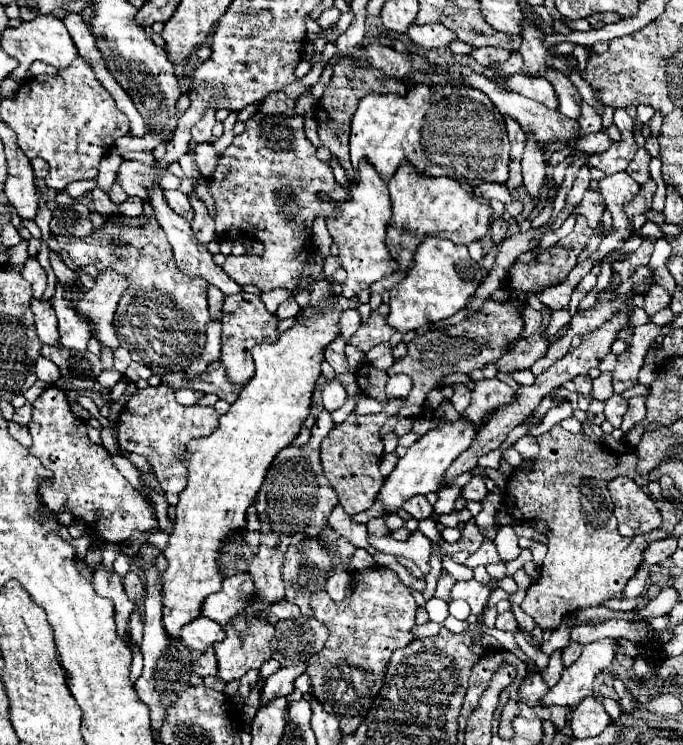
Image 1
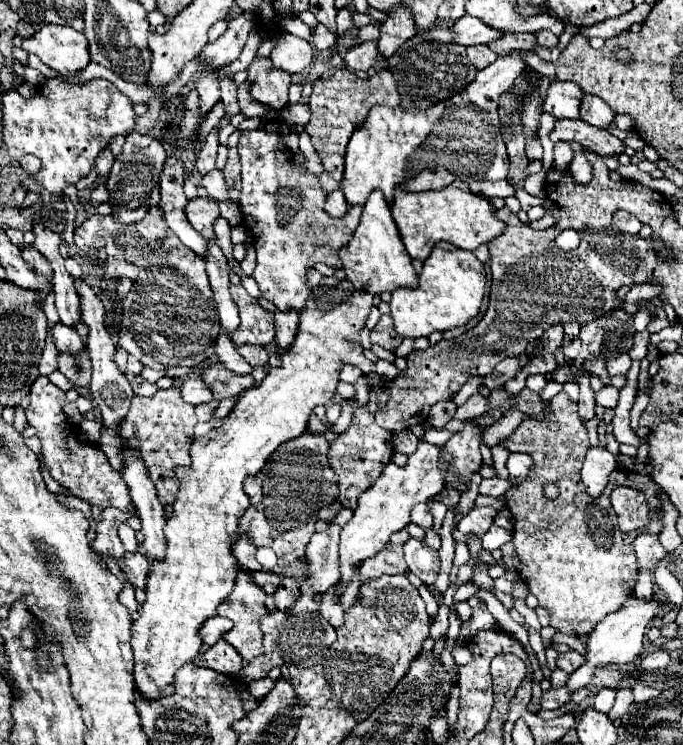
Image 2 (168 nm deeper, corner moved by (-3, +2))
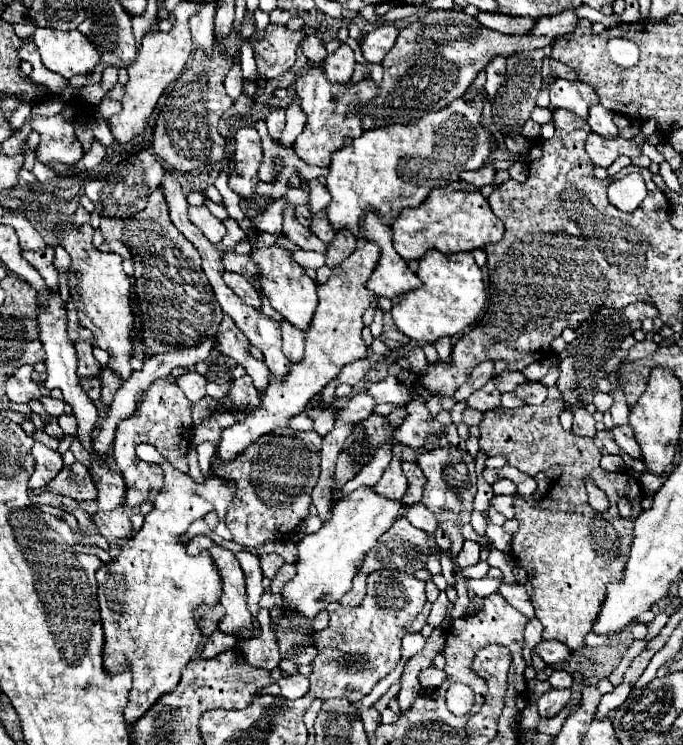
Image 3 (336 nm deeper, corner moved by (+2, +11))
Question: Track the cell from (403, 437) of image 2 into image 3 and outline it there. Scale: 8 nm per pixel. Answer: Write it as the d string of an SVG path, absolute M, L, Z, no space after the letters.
M397 446L393 448L393 460L391 464L387 466L385 474L381 476L381 480L375 484L375 492L389 498L389 500L401 500L403 494L407 492L407 478L401 470L401 462L399 462L399 454L403 452L405 448Z

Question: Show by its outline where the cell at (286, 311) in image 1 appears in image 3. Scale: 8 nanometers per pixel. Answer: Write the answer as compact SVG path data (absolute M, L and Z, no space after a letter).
M281 322L281 332L283 332L283 354L291 360L291 362L301 362L303 360L303 352L305 352L305 340L303 340L303 332L297 332L297 328L291 328L289 322Z

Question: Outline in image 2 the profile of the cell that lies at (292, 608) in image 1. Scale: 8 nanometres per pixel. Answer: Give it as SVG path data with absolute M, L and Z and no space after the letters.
M284 577L282 585L274 593L276 609L280 609L280 611L290 609L294 605L294 601L298 599L298 595L300 595L300 585L292 577Z

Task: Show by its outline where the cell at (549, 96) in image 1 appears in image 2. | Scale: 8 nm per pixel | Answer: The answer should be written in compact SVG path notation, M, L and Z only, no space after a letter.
M552 81L544 99L544 111L554 115L556 119L568 117L568 119L578 119L578 101L582 99L582 91L578 85L570 81Z

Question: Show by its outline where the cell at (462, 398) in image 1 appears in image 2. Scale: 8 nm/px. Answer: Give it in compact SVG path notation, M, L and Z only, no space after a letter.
M474 393L464 405L460 405L460 407L456 409L456 415L454 415L454 417L460 419L460 421L464 421L464 419L480 417L484 411L486 411L486 397Z

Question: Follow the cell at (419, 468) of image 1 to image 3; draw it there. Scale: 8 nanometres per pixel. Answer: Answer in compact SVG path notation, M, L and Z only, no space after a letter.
M361 486L355 492L347 494L341 502L337 502L337 506L331 512L331 518L321 526L321 530L307 534L297 542L297 574L285 584L281 592L283 602L275 606L271 612L273 632L277 632L277 622L287 612L297 612L305 618L315 618L315 614L325 610L331 602L341 600L341 596L351 590L357 560L377 542L381 534L385 534L391 528L399 508L401 502L387 500L373 492L373 488L369 486Z

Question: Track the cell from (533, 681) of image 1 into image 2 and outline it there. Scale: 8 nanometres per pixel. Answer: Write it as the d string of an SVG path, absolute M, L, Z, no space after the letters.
M558 687L558 689L550 689L542 693L542 709L558 709L564 703L570 701L570 693L566 693L566 687Z

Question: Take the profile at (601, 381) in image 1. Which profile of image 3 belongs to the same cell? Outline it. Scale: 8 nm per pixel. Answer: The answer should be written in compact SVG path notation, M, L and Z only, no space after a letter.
M597 392L595 398L593 398L593 404L595 404L595 408L597 408L599 412L607 412L607 410L611 408L611 404L613 404L613 398L611 398L611 394Z

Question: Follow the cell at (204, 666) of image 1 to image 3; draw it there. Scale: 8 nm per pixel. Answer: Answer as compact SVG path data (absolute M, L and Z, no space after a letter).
M215 630L209 638L207 638L207 644L201 652L201 658L211 658L211 656L217 656L217 652L223 652L225 648L233 648L233 644L237 644L235 636L231 634L225 634L221 630Z

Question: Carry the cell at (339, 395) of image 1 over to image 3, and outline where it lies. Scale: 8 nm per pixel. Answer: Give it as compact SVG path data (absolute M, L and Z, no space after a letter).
M311 408L307 410L309 418L313 420L313 430L319 434L319 436L325 436L333 430L333 416L331 416L331 410L323 410L323 408Z

